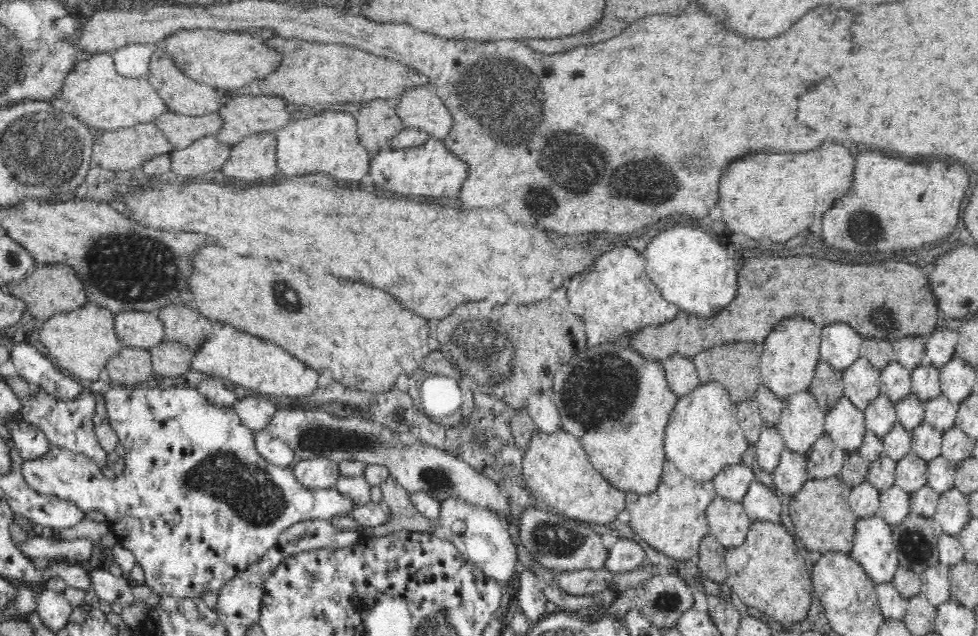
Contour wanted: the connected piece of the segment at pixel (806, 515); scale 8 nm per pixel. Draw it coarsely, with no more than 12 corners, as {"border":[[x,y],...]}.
{"border":[[840,476],[808,479],[791,496],[808,551],[850,553],[858,517]]}

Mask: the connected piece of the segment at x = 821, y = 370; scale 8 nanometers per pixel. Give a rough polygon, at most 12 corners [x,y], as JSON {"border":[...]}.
{"border":[[819,361],[809,390],[824,408],[843,396],[842,371]]}

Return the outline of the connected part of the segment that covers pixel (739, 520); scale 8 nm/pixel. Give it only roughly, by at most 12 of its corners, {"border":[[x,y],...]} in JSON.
{"border":[[716,495],[705,513],[727,549],[746,539],[751,521],[742,503]]}

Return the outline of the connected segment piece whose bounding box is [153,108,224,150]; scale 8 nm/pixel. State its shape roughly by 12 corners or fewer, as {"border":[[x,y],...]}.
{"border":[[168,108],[153,122],[172,146],[186,148],[203,136],[216,136],[219,111],[183,115]]}

